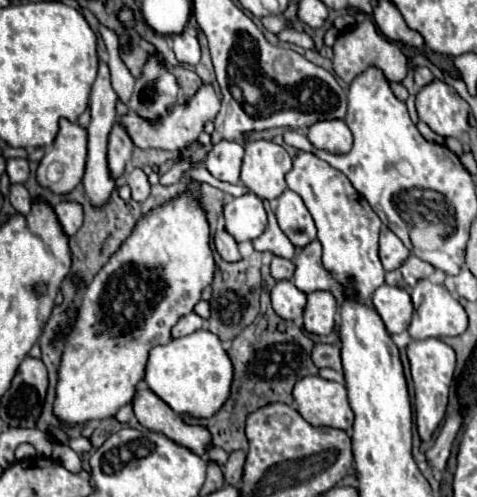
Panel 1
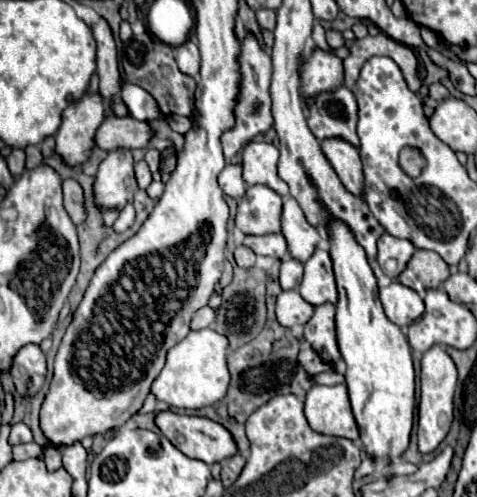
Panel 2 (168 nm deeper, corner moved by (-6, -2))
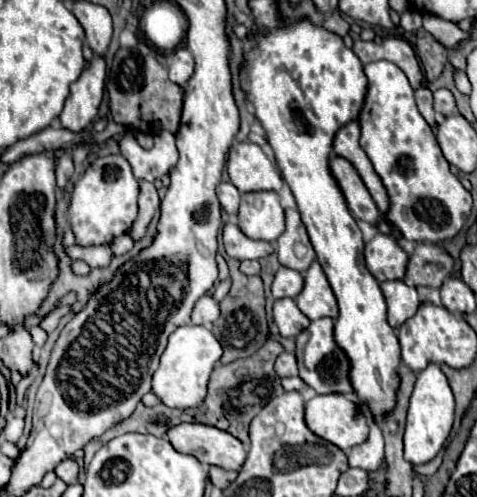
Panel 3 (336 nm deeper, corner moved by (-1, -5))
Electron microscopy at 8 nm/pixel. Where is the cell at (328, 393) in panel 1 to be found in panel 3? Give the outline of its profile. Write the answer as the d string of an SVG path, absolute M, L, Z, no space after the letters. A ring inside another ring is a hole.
M315 394L305 402L305 422L313 434L339 446L343 452L361 444L369 434L369 426L365 416L359 414L353 394Z

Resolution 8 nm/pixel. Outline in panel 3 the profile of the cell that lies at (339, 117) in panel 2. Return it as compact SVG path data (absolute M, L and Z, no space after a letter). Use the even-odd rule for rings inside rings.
M351 120L337 130L337 134L333 138L333 152L337 156L347 158L357 168L357 172L363 178L367 190L371 192L375 204L379 206L381 212L385 212L389 206L387 192L385 192L385 186L379 182L379 176L375 174L367 154L359 146L359 124L357 124L357 120Z

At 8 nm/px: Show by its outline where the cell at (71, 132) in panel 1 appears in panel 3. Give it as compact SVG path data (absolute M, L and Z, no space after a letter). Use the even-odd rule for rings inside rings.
M95 56L89 66L85 66L81 78L71 84L69 98L65 100L59 122L71 132L85 130L97 116L99 104L103 100L105 88L105 62Z

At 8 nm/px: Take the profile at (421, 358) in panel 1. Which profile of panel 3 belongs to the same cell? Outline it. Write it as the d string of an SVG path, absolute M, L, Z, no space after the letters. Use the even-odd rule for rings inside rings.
M429 364L425 370L417 374L415 390L411 394L411 404L407 412L407 428L405 428L405 460L411 464L425 464L435 458L435 454L443 448L451 426L453 426L453 392L447 382L447 376L441 372L437 364Z

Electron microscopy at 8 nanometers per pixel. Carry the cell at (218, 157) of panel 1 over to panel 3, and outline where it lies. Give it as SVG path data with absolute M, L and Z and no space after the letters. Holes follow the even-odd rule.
M221 182L221 184L217 186L217 196L219 196L221 206L223 206L231 216L237 214L241 192L239 192L231 182Z

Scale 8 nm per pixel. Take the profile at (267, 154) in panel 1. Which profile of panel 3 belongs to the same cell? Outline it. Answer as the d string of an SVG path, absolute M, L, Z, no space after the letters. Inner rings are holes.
M235 142L229 152L227 172L241 192L273 190L279 192L283 180L263 150L253 142Z

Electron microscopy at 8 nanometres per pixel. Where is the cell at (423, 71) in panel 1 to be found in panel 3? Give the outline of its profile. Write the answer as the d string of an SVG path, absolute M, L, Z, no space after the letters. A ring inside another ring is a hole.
M447 88L435 90L433 98L435 98L435 112L439 112L443 116L449 116L455 112L455 98Z

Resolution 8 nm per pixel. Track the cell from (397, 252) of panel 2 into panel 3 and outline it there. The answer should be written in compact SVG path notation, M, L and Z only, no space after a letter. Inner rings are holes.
M379 232L365 246L365 262L369 272L379 280L401 280L407 268L407 252L389 236Z

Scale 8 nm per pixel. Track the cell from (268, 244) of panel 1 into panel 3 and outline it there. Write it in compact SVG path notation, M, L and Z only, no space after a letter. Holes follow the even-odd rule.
M225 224L223 228L223 244L231 258L247 260L247 258L265 258L275 252L271 242L251 240L247 238L235 224Z

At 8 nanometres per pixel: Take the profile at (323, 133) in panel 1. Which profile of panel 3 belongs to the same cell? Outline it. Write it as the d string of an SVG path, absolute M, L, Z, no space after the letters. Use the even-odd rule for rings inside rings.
M331 156L329 158L329 168L331 168L331 174L337 180L337 184L339 184L341 192L343 192L345 200L347 200L349 210L357 218L361 218L361 220L371 222L371 224L377 226L377 222L379 222L379 208L373 202L369 190L365 188L363 180L357 174L357 170L353 168L353 164L347 162L341 156Z

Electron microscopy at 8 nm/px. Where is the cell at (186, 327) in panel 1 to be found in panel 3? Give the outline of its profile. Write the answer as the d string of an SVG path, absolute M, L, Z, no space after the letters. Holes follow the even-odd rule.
M205 294L203 298L199 298L199 302L195 304L193 308L193 314L191 314L191 322L193 324L211 324L219 318L219 304L209 296Z

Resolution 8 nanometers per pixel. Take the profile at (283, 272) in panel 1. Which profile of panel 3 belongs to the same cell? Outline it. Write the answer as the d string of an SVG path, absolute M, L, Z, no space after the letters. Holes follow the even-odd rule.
M281 266L275 274L275 280L273 280L273 286L271 286L271 292L273 292L273 298L295 298L303 288L303 276L291 268L285 268Z

